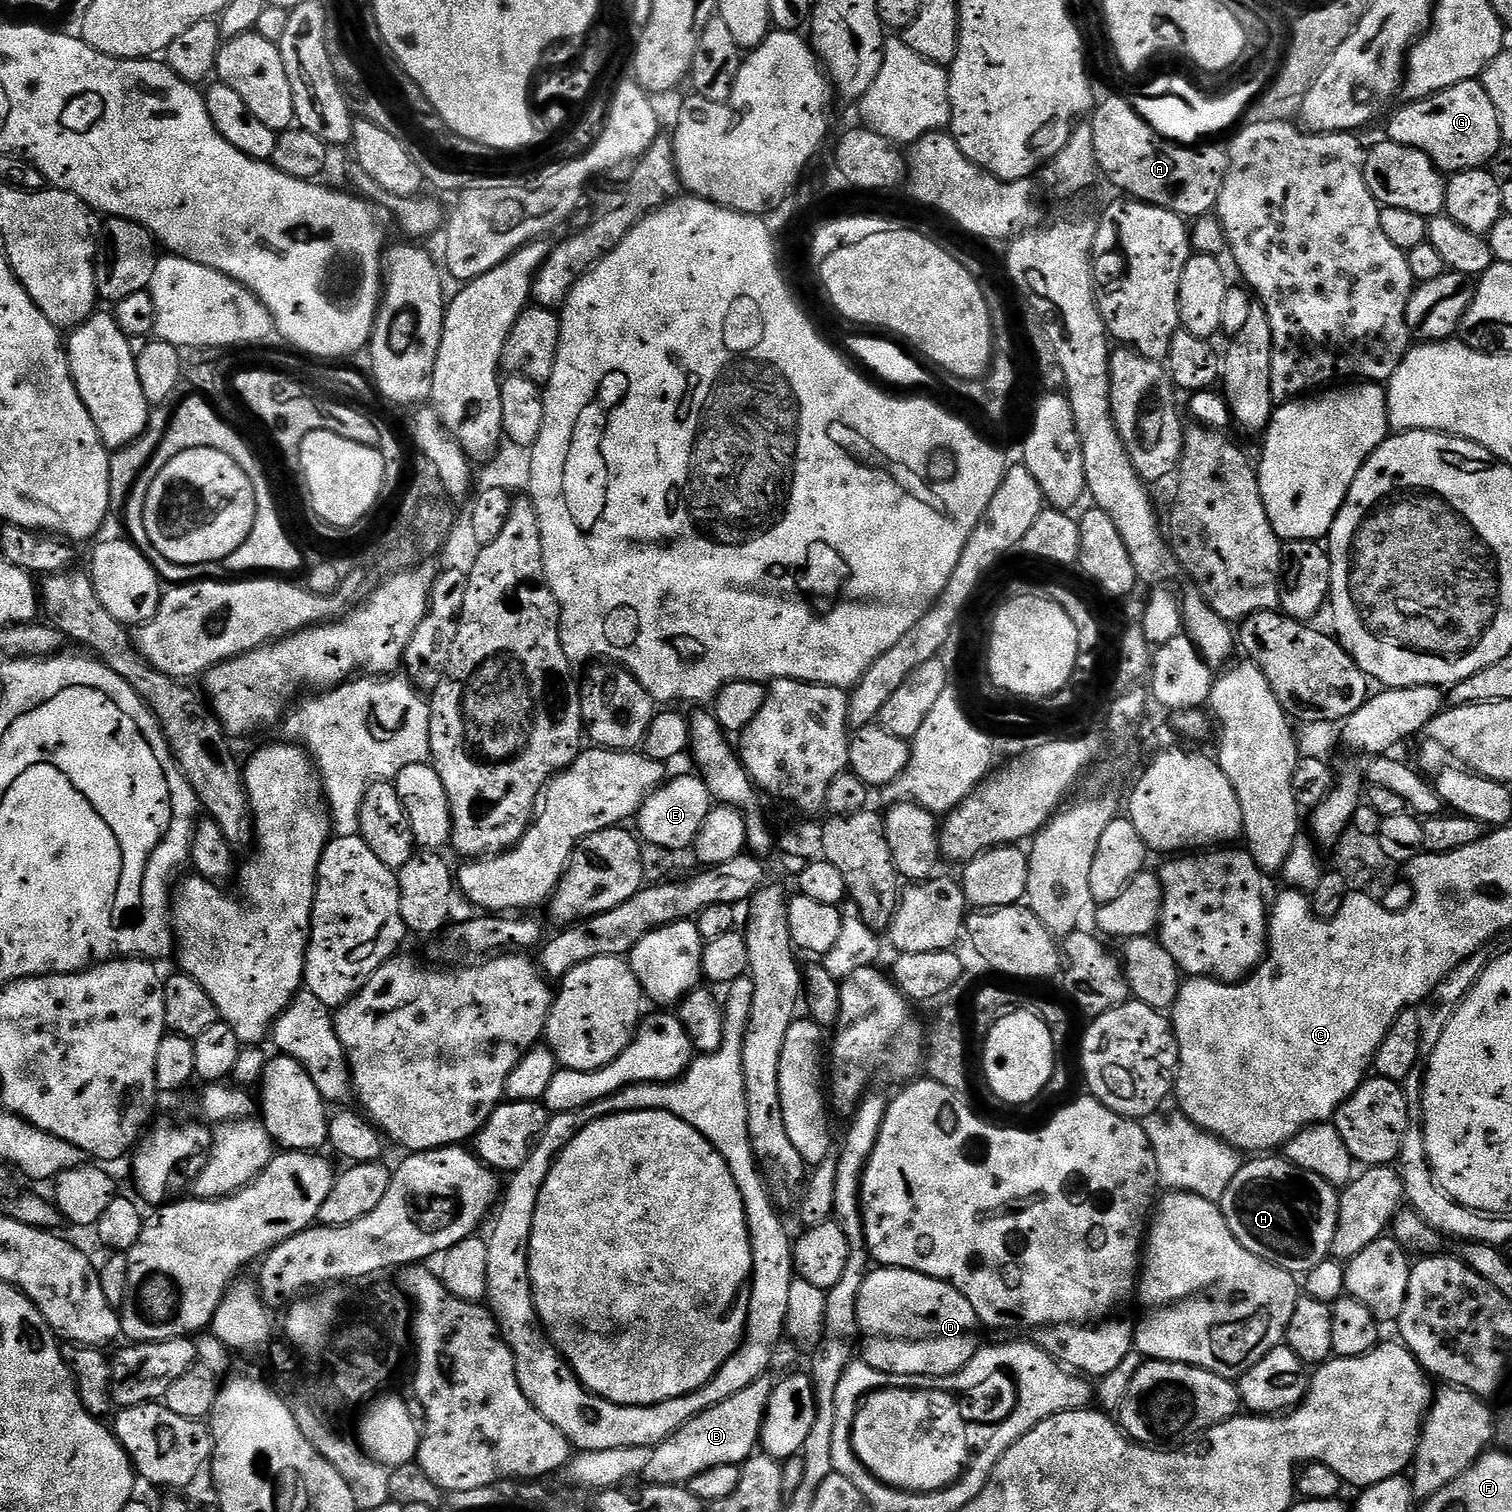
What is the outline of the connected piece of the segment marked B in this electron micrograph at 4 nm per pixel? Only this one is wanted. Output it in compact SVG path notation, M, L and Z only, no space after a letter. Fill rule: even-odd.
M765 1374L758 1378L746 1390L738 1390L734 1398L718 1402L710 1410L690 1418L669 1440L664 1440L652 1449L652 1457L646 1466L643 1479L648 1484L687 1485L698 1474L723 1464L743 1465L757 1451L760 1443L760 1430L764 1425L764 1416L768 1413L768 1403L777 1381Z

